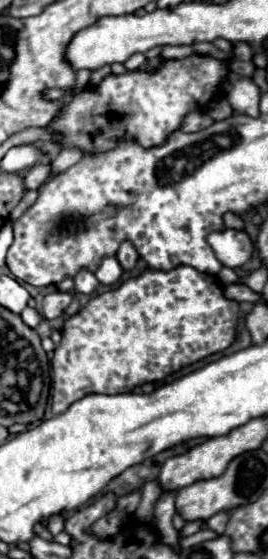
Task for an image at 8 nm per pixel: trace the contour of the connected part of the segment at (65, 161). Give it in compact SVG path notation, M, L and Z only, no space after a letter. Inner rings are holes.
M63 148L63 150L59 152L59 156L51 160L51 176L55 176L55 174L67 170L67 168L73 166L73 164L77 164L77 162L81 160L81 156L83 156L83 152L79 152L79 150Z

